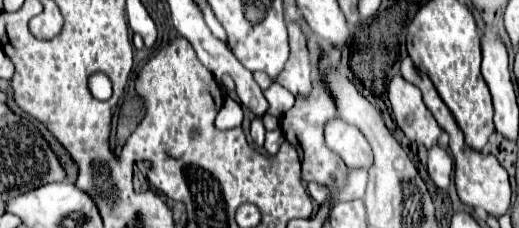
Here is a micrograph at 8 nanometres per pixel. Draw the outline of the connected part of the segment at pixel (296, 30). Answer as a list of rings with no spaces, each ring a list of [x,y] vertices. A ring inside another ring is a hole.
[[[290,22],[288,36],[290,36],[290,58],[288,58],[282,74],[276,78],[276,82],[282,84],[284,88],[288,88],[292,94],[308,94],[312,88],[314,66],[308,56],[306,34],[302,32],[300,24]]]

